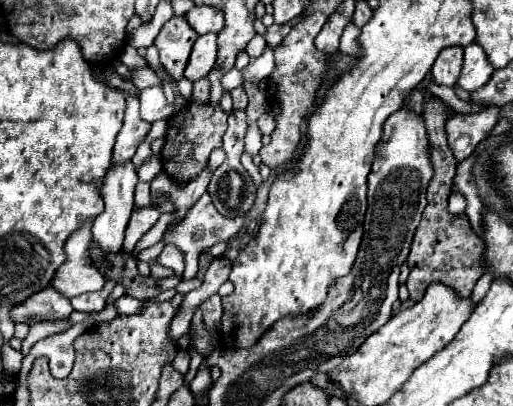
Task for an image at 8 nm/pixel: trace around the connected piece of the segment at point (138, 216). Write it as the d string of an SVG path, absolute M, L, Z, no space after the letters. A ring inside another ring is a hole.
M161 204L159 208L153 208L153 206L151 208L137 208L131 214L131 220L129 220L127 225L123 241L123 250L127 253L133 252L137 242L147 230L151 230L155 226L157 218L163 212L171 212L171 206L169 204Z

